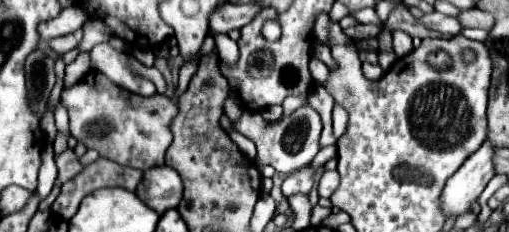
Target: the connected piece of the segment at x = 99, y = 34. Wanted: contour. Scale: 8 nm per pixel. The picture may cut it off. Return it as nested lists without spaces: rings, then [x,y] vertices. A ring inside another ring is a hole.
[[[89,19],[85,25],[83,25],[83,39],[79,43],[79,51],[91,51],[93,45],[97,43],[105,43],[109,41],[111,33],[107,31],[107,27],[103,25],[103,21],[99,19]]]

